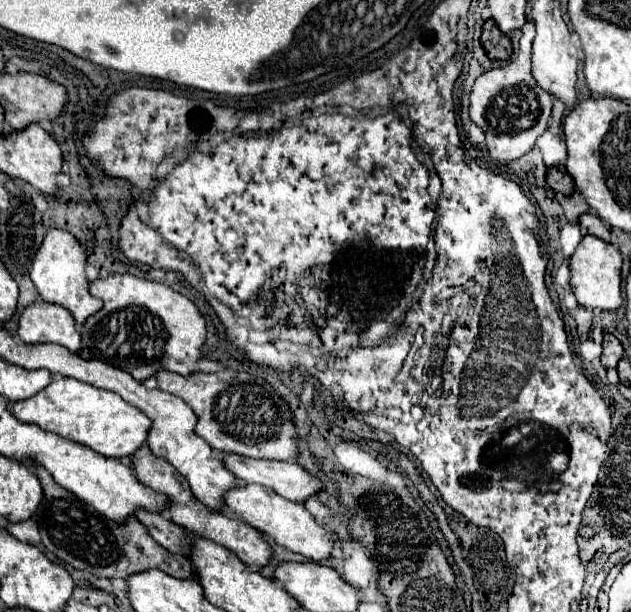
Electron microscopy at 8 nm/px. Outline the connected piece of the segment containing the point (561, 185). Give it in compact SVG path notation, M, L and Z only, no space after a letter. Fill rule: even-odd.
M549 167L547 169L547 185L553 189L553 191L559 191L563 195L571 195L575 185L573 185L573 179L571 175L567 173L565 167Z

